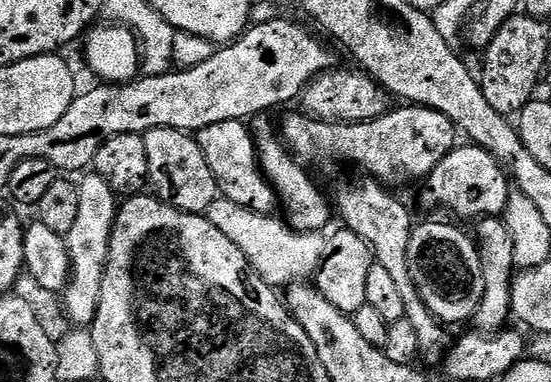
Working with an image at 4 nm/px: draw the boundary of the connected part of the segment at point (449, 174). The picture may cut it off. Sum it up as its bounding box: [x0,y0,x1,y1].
[426,145,513,221]

